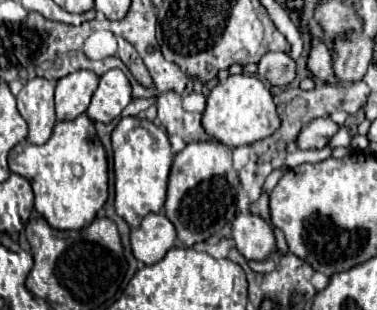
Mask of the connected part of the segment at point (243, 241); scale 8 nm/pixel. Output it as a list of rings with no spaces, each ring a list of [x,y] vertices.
[[[240,213],[232,223],[232,239],[236,249],[254,261],[264,261],[276,251],[276,237],[270,223],[252,213]]]

